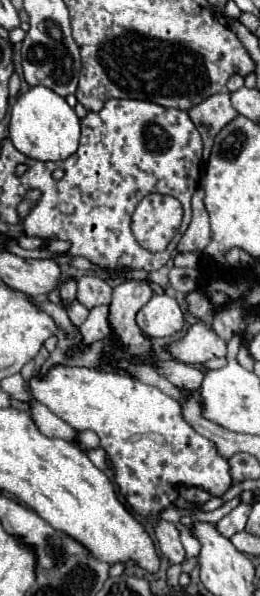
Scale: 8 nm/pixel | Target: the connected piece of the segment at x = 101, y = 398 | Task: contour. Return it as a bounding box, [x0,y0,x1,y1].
[30,366,232,516]

